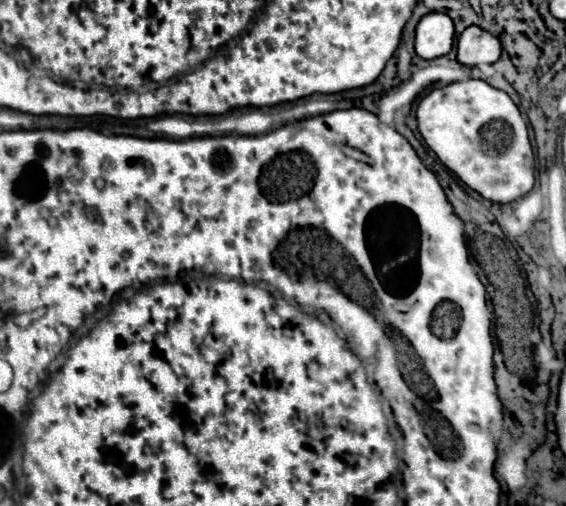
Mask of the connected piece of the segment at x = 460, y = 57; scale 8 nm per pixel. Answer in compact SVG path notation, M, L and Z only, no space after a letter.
M469 26L459 38L457 38L457 62L463 66L481 66L481 64L493 64L499 60L501 44L499 40L481 30L479 26Z

